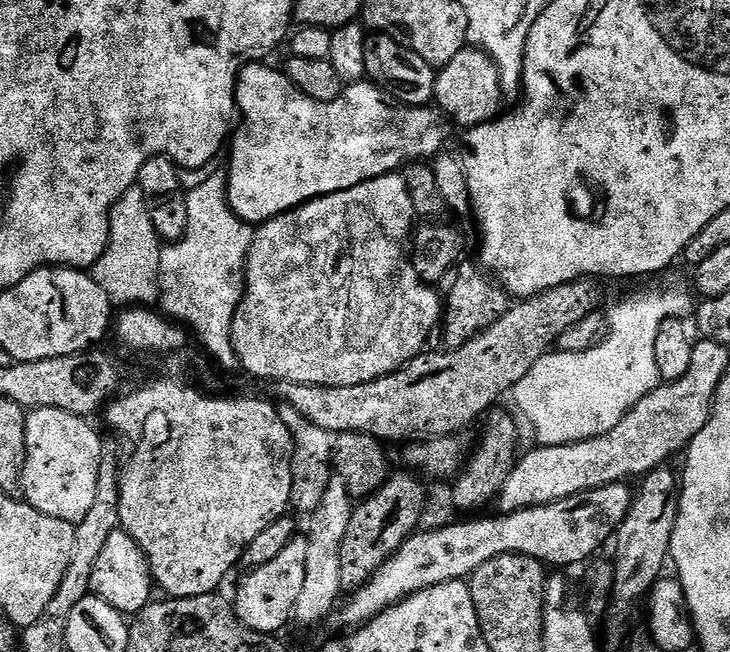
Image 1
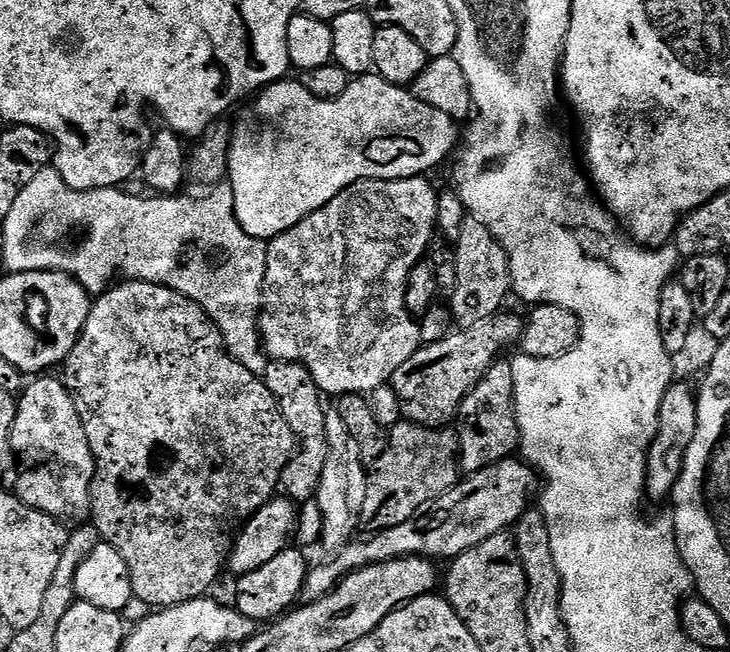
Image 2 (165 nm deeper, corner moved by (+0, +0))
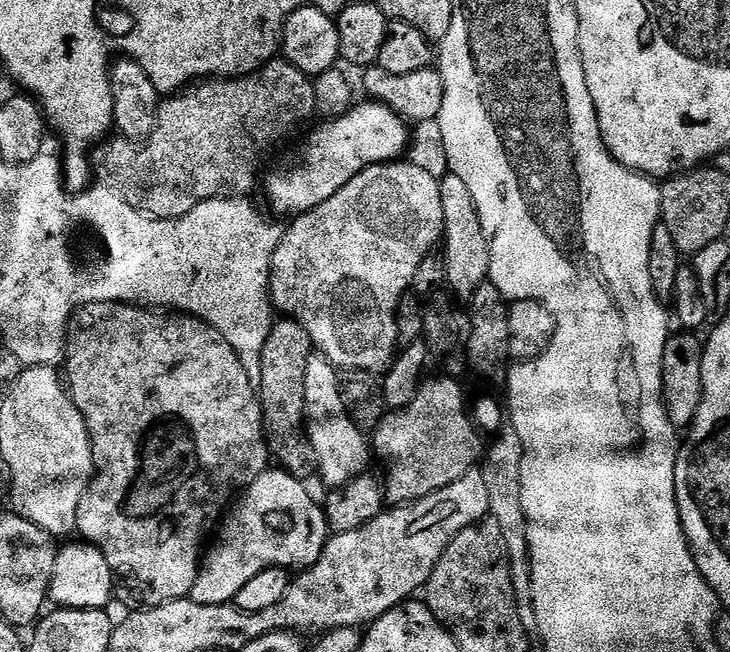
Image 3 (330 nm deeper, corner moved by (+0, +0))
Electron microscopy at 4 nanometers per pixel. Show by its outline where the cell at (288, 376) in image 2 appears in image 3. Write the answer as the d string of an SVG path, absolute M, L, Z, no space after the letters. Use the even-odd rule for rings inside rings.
M280 318L262 346L262 382L258 385L264 426L270 437L270 452L275 463L289 475L304 478L310 472L310 445L306 427L306 362L313 355L312 340L302 326L291 318Z

